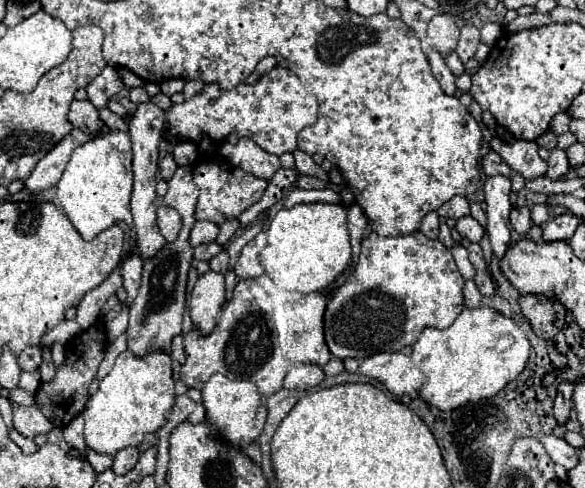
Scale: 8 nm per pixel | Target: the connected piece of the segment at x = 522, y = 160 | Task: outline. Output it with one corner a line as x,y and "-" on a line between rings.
493,139
491,141
491,147
505,159
505,163
509,163
509,167
515,171
515,173
519,173
519,175
523,175
525,179
537,179
537,177
541,177
541,175
545,175
547,173
547,163
539,157
539,145
535,143
535,141
513,141
513,145
505,145
505,143
501,143
499,139

